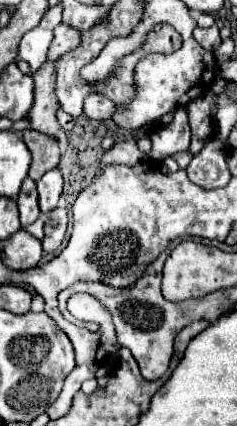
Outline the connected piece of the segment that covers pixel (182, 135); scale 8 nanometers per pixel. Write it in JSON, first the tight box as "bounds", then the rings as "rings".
{"bounds":[150,106,190,160],"rings":[[[184,106],[174,110],[174,120],[162,128],[156,128],[150,136],[152,152],[150,158],[164,160],[174,156],[176,152],[188,150],[190,146],[190,124],[188,124],[188,110]]]}

